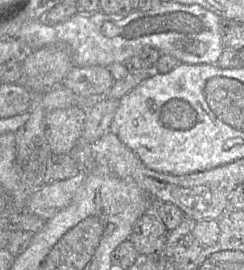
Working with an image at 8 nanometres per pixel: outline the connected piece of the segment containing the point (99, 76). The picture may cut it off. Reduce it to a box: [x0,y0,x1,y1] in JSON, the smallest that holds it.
[62,65,114,96]

